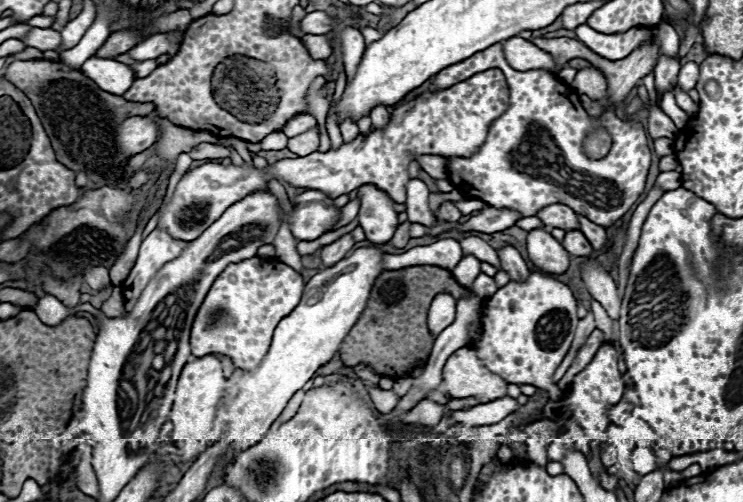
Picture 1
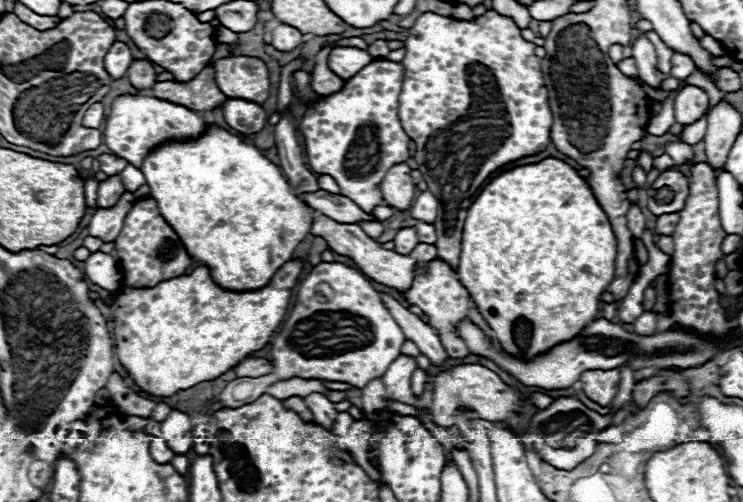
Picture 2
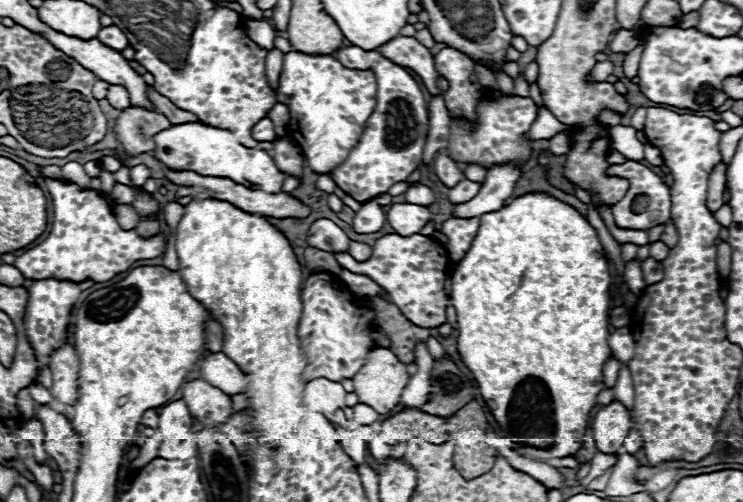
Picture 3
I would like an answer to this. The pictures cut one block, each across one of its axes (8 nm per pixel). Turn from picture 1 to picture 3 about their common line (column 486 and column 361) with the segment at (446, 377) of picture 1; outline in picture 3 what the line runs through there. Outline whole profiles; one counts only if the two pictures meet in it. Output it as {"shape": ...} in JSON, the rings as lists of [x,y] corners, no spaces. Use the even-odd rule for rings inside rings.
{"shape":[[[376,348],[352,380],[360,402],[372,406],[378,414],[390,414],[400,404],[402,390],[410,382],[410,376],[406,364],[402,364],[392,350]]]}

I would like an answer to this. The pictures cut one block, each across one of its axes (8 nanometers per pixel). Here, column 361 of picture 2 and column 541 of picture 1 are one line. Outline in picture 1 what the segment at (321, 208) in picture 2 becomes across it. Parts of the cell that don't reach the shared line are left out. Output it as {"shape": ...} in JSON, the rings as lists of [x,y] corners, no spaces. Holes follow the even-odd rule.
{"shape":[[[566,204],[546,206],[546,208],[538,210],[536,216],[538,216],[538,218],[542,220],[542,224],[548,226],[548,228],[564,228],[566,232],[578,228],[578,214],[576,214],[572,208],[568,208]]]}

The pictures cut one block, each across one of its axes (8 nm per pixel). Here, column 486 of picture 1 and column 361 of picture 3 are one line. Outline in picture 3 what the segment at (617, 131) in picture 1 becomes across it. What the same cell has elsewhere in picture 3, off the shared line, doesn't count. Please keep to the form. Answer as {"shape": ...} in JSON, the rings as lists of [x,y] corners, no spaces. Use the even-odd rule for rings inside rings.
{"shape":[[[350,44],[336,50],[334,58],[342,66],[356,70],[372,70],[376,74],[376,108],[366,120],[360,140],[350,150],[348,158],[326,174],[334,180],[338,188],[342,188],[354,200],[366,202],[374,196],[388,192],[388,188],[396,182],[406,180],[422,164],[422,152],[428,134],[426,100],[418,82],[412,80],[406,68],[382,58],[376,50],[360,50],[358,46]]]}

